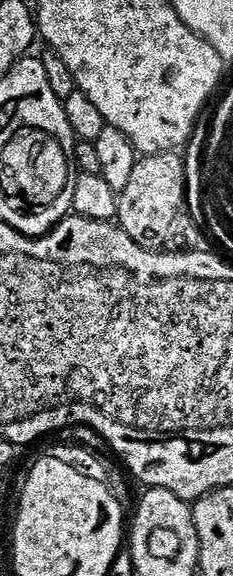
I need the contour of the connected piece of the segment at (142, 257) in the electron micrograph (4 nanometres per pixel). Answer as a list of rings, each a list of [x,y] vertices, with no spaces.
[[[70,214],[62,219],[48,236],[38,239],[34,244],[35,256],[39,262],[65,264],[68,260],[72,267],[84,266],[97,271],[104,268],[115,269],[115,266],[125,270],[123,272],[128,275],[150,282],[158,281],[161,276],[157,269],[149,268],[149,264],[153,266],[153,262],[157,261],[157,254],[134,246],[127,237],[127,232],[110,221],[98,221],[83,215]]]

